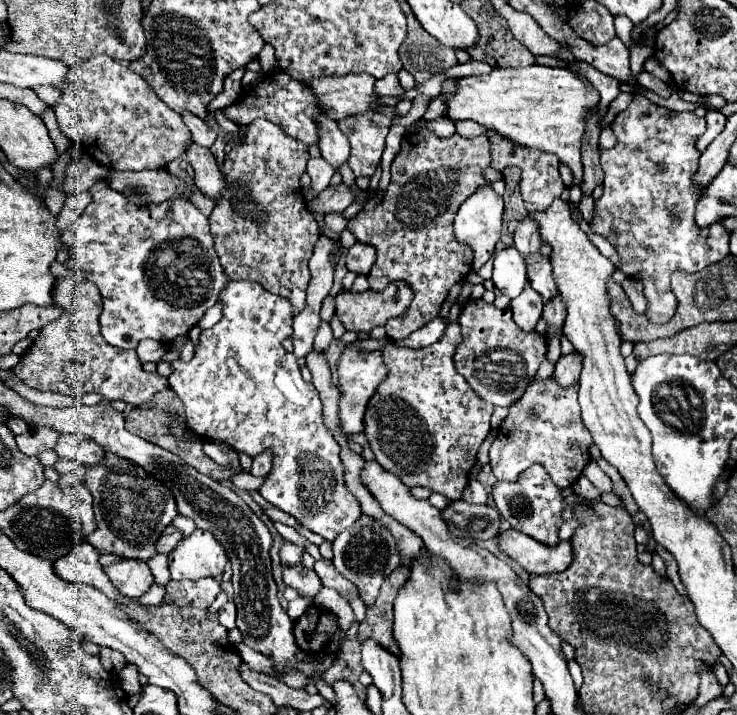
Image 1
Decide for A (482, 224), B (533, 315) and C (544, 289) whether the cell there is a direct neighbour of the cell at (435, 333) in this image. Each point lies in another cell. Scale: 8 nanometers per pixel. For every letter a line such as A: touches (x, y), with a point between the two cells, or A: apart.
A: apart
B: apart
C: apart

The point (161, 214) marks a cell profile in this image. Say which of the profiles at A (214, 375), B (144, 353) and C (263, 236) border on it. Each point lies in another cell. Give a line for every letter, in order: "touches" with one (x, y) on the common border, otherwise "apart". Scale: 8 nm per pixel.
A: touches (223, 289)
B: touches (152, 339)
C: touches (215, 250)

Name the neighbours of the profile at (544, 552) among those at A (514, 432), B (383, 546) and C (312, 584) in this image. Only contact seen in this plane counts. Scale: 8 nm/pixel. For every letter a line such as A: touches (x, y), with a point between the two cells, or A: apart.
A: apart
B: apart
C: apart

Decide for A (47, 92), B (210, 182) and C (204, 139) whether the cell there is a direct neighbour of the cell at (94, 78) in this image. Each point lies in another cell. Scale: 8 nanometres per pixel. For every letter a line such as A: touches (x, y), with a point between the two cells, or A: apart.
A: touches (57, 99)
B: touches (186, 148)
C: touches (186, 126)

